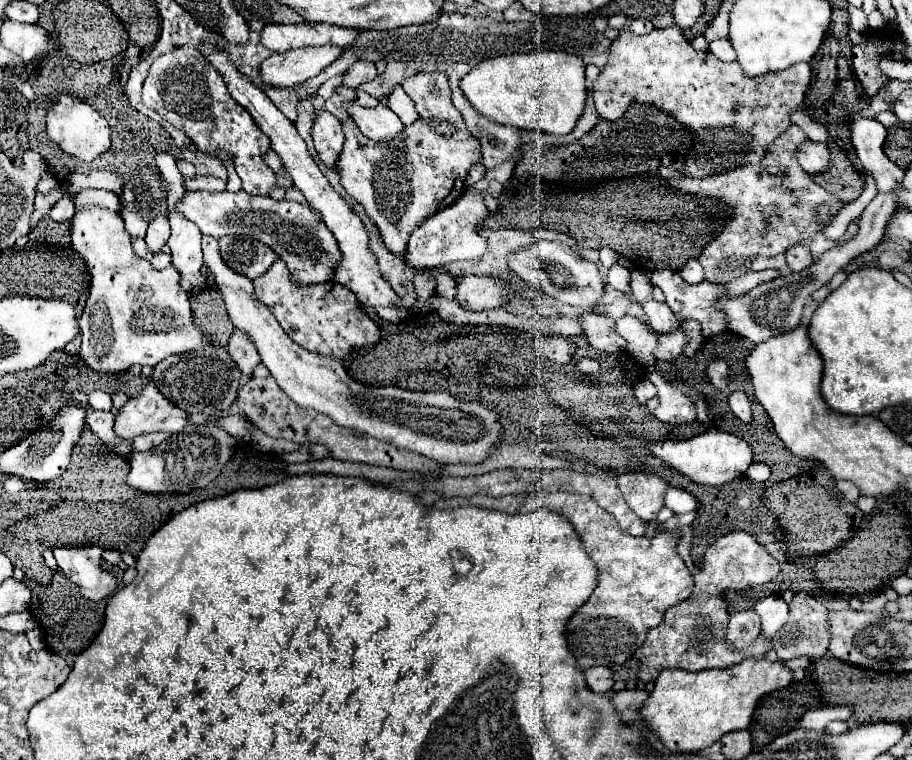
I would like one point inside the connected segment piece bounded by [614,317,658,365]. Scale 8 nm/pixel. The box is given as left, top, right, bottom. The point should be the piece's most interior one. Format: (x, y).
(641, 341)

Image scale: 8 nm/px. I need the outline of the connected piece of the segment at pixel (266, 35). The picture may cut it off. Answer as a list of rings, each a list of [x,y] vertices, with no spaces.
[[[310,23],[310,25],[266,25],[260,31],[262,45],[274,53],[286,53],[290,49],[308,47],[308,45],[338,45],[348,47],[354,43],[354,37],[360,31],[346,29],[338,25],[326,23]]]

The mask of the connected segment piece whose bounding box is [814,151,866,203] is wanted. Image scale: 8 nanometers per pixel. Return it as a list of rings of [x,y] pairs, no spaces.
[[[834,151],[830,169],[822,175],[816,175],[814,181],[822,183],[822,187],[826,191],[830,191],[832,195],[836,195],[836,199],[842,203],[850,203],[856,197],[860,197],[860,193],[864,191],[864,185],[866,185],[864,175],[860,175],[854,169],[854,165],[850,163],[850,159],[846,157],[844,151]]]

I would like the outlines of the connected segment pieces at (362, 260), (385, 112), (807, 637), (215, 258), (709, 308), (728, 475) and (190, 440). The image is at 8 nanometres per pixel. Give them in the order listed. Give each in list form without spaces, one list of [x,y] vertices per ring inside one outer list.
[[[202,45],[202,53],[206,55],[206,59],[218,69],[218,73],[224,77],[226,87],[230,89],[230,95],[244,105],[250,115],[258,121],[260,129],[270,137],[272,149],[282,157],[290,177],[294,179],[294,185],[304,193],[306,201],[310,203],[310,207],[314,211],[320,213],[320,219],[326,223],[326,227],[330,227],[330,231],[334,233],[338,247],[342,251],[342,263],[334,275],[334,281],[340,285],[346,285],[364,307],[402,307],[400,305],[400,297],[394,293],[394,289],[390,287],[390,283],[384,279],[376,255],[372,253],[372,249],[368,247],[370,237],[368,237],[368,229],[362,223],[362,219],[354,213],[354,209],[346,203],[346,199],[342,199],[328,183],[328,179],[320,173],[318,165],[312,161],[312,157],[308,155],[306,143],[302,141],[302,137],[296,133],[296,127],[288,121],[288,117],[264,95],[262,89],[258,89],[256,85],[252,85],[244,75],[238,73],[238,69],[234,65],[230,65],[228,57],[224,51],[214,49],[214,45]]]
[[[350,103],[348,113],[352,115],[352,121],[360,127],[360,131],[372,141],[396,139],[404,129],[398,115],[384,105],[364,109],[358,103]]]
[[[796,593],[794,599],[790,601],[790,619],[788,623],[780,629],[778,637],[774,637],[774,647],[778,653],[778,659],[794,659],[794,657],[822,657],[828,653],[828,641],[830,635],[826,633],[826,607],[812,599],[806,593]]]
[[[204,235],[202,251],[204,265],[214,273],[216,285],[224,295],[234,329],[250,337],[270,375],[296,405],[328,415],[336,425],[368,433],[370,437],[416,451],[440,463],[482,463],[490,455],[490,449],[498,445],[498,415],[480,403],[462,403],[448,393],[416,393],[400,387],[364,385],[346,373],[342,359],[324,357],[296,345],[286,337],[270,309],[256,297],[252,281],[224,265],[218,253],[218,239]]]
[[[656,271],[652,273],[652,283],[662,289],[665,302],[678,321],[684,317],[698,319],[706,337],[714,337],[726,329],[724,315],[714,307],[714,299],[722,293],[722,285],[708,281],[688,285],[676,271]]]
[[[708,429],[702,435],[682,439],[682,441],[642,441],[642,447],[646,453],[654,455],[656,459],[664,461],[670,469],[680,471],[682,475],[690,477],[696,483],[706,483],[706,485],[722,485],[726,481],[732,481],[746,473],[748,465],[752,463],[752,453],[746,441],[738,439],[736,435],[718,431],[718,429]]]
[[[188,425],[182,433],[172,435],[160,447],[134,451],[130,455],[128,485],[144,493],[190,493],[206,487],[218,477],[234,451],[236,439],[218,425]]]

